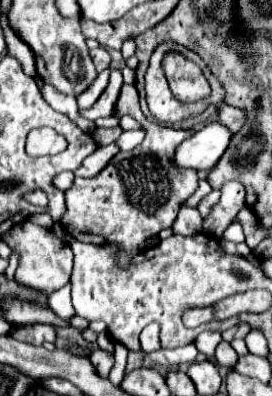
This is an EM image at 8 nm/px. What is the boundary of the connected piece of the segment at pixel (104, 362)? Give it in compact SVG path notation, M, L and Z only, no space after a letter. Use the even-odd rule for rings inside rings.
M97 348L89 358L91 358L91 364L95 366L95 372L97 372L97 374L101 374L103 378L107 378L107 374L109 374L109 370L111 370L111 366L113 366L111 354L109 354L107 350Z

